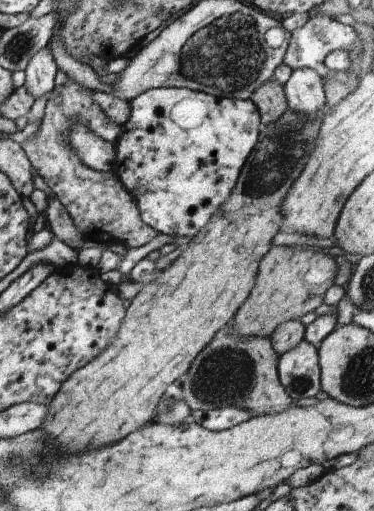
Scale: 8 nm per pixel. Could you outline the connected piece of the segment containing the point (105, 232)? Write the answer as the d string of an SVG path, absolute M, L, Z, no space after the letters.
M69 78L65 85L53 89L38 136L34 140L22 142L21 146L34 169L52 189L53 195L62 202L82 237L98 241L102 245L119 243L128 249L140 247L152 241L159 233L142 221L134 197L113 170L93 170L84 165L70 149L67 139L69 127L76 122L86 124L98 137L113 144L116 144L122 134L121 126L114 124L106 116L92 97L88 96L88 91L91 90L74 82L72 78Z

